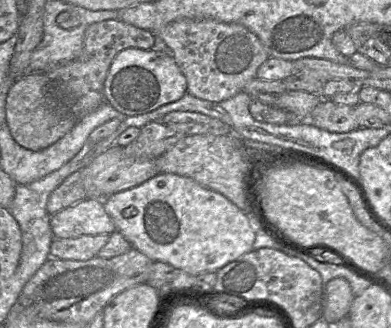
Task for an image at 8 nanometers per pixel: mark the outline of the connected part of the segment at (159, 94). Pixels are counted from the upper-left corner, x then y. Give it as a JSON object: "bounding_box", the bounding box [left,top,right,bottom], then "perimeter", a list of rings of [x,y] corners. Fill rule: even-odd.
{"bounding_box":[103,48,187,116],"perimeter":[[[128,48],[114,57],[103,93],[104,100],[121,114],[135,116],[182,98],[187,93],[187,81],[170,51],[166,53],[157,49]]]}

